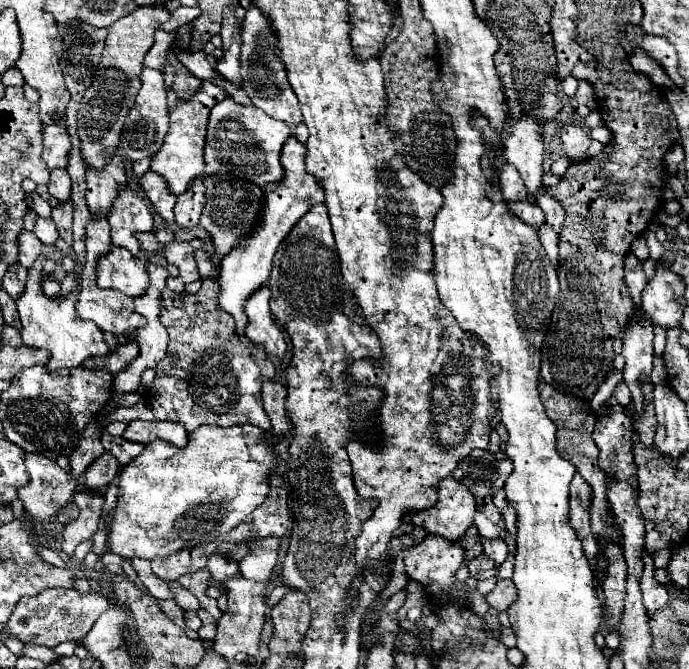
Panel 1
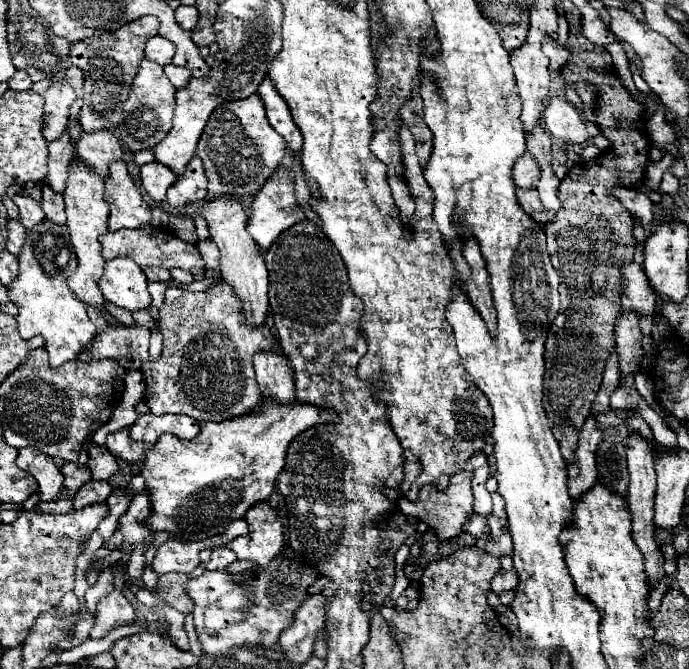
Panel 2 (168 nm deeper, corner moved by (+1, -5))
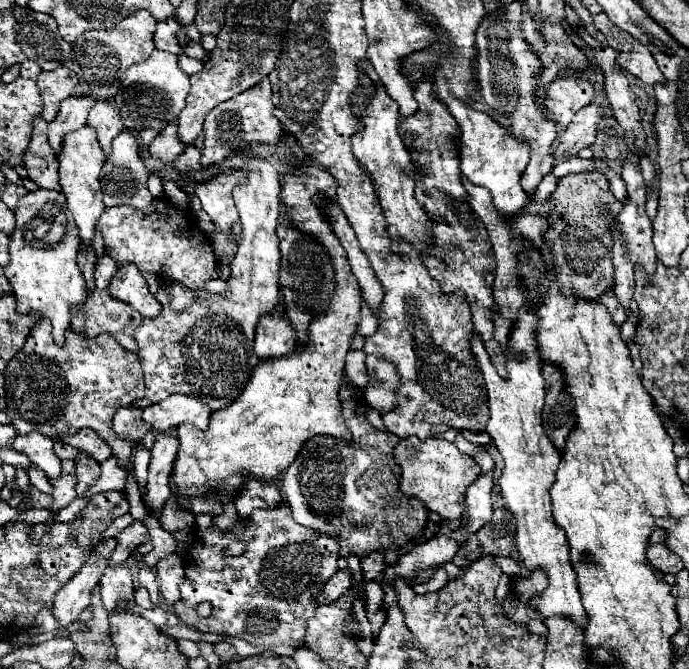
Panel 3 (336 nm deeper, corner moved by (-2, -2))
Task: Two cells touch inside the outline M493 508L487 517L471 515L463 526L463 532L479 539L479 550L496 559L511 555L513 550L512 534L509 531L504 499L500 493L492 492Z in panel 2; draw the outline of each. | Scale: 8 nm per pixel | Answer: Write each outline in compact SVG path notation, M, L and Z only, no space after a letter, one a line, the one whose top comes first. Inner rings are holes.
M492 492L491 496L493 508L490 515L486 517L490 528L489 537L479 539L476 546L483 553L500 560L512 554L512 534L509 531L507 514L505 514L504 499L497 492Z
M471 515L467 523L463 526L463 532L468 532L470 535L475 536L478 539L489 537L490 528L486 517L480 517L480 515Z

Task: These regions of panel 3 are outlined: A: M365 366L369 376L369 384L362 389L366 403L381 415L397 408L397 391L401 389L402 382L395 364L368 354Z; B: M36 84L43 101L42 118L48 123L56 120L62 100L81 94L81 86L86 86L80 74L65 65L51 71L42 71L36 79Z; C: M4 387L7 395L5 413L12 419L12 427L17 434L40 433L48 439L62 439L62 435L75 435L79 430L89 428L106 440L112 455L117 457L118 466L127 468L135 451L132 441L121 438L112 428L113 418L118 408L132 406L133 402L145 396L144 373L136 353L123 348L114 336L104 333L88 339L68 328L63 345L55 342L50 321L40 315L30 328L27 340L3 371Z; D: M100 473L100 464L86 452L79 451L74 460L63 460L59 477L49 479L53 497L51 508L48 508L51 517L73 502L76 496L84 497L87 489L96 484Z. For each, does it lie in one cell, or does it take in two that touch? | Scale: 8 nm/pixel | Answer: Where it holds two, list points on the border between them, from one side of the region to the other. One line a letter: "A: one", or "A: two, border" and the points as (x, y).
A: one
B: one
C: one
D: two, border (74, 460), (74, 489), (77, 495)

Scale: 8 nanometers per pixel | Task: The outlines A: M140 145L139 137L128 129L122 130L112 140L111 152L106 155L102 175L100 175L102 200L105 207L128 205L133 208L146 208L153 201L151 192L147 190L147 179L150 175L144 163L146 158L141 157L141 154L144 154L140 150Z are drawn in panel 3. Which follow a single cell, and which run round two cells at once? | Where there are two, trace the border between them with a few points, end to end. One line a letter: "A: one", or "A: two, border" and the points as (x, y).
A: one

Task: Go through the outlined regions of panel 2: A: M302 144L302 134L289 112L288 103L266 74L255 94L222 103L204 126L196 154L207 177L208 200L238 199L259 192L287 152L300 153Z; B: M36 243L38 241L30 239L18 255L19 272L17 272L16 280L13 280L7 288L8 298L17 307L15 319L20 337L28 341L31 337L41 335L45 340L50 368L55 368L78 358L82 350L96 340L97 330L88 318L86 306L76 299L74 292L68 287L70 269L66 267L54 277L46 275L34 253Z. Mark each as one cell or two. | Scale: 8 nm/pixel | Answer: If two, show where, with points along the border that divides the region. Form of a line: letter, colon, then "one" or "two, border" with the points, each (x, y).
A: two, border (255, 93), (263, 104), (267, 122), (283, 138), (288, 151)
B: one

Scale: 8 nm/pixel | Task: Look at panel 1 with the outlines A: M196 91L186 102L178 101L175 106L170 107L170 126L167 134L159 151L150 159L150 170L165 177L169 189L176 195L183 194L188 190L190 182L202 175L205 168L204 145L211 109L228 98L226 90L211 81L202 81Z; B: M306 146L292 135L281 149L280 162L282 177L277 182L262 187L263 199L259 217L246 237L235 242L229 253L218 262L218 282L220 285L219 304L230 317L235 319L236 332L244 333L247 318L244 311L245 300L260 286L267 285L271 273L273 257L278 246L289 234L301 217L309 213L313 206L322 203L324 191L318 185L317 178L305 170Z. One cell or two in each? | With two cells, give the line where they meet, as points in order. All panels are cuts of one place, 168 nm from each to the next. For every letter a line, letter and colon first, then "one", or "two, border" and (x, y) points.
A: one
B: one

